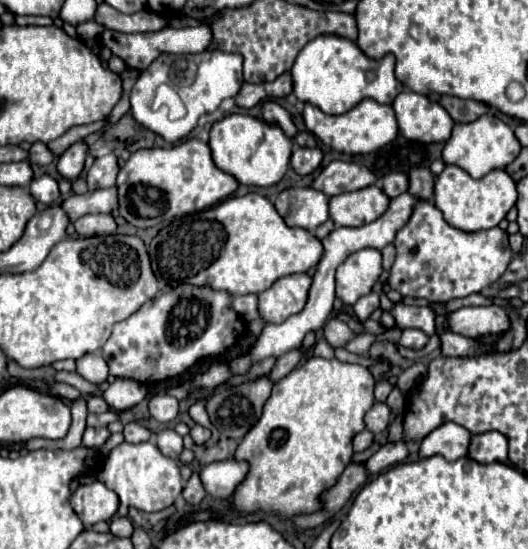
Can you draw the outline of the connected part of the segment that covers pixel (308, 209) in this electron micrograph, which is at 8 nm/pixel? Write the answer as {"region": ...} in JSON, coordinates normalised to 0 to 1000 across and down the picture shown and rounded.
{"region":[[[544,342],[521,364],[521,379],[532,390],[532,397],[544,404],[544,412],[578,415],[585,423],[597,423],[597,415],[623,397],[619,372],[623,372],[623,361],[597,342]]]}

